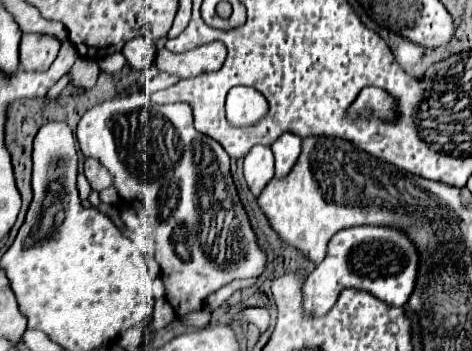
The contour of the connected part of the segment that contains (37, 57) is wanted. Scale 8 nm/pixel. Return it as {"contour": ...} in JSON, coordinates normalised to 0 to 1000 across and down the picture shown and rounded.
{"contour":[[[51,97],[42,120],[42,188],[55,205],[93,205],[119,171],[127,120],[97,97]]]}

